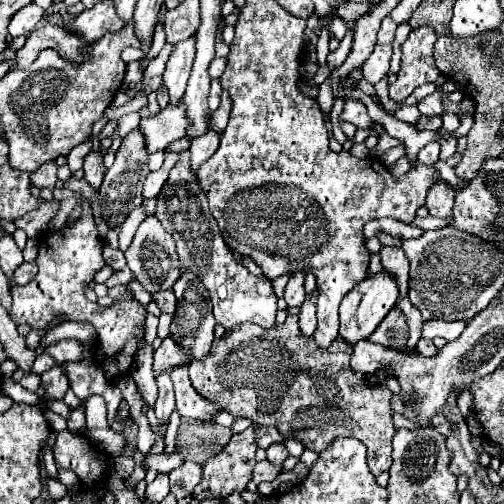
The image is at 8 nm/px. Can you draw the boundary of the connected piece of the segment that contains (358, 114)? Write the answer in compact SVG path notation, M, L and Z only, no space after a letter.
M346 99L344 111L342 111L342 119L350 121L356 127L362 127L362 129L366 129L366 127L372 125L372 119L368 117L366 105L362 101L354 101L354 99Z

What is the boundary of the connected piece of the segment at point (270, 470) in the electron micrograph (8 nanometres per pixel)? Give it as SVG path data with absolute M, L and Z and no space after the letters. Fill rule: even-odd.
M256 461L256 467L252 471L252 481L258 485L262 481L274 481L282 469L276 465L270 465L268 461Z

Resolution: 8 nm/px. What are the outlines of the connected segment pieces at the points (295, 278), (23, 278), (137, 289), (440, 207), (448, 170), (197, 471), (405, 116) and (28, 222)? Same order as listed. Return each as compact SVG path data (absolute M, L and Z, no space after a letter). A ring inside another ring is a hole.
M292 273L290 281L286 285L284 291L284 299L288 303L288 307L298 307L302 305L306 293L304 293L304 273Z
M34 263L18 265L18 269L14 269L14 283L16 285L26 285L28 281L32 281L34 273L36 273L36 265Z
M133 280L128 283L128 287L130 287L131 291L134 294L134 297L138 301L140 305L144 308L150 303L152 300L152 295L142 285L137 281Z
M438 181L438 185L430 189L430 197L426 197L426 207L430 215L440 219L450 219L452 205L454 205L454 191L444 181Z
M438 160L434 164L434 168L438 170L442 179L448 182L451 186L456 189L461 189L468 185L468 181L462 181L455 173L454 168L450 167L445 161Z
M184 461L180 467L176 467L170 473L170 493L176 499L182 499L182 497L190 495L192 489L198 485L200 475L202 475L202 469L200 469L198 463Z
M412 105L400 108L393 116L404 122L415 123L422 114L416 105Z
M58 201L44 203L38 211L30 211L24 217L18 217L14 225L24 229L28 237L36 237L36 235L40 237L42 233L48 231L48 221L56 215L56 211L58 211Z

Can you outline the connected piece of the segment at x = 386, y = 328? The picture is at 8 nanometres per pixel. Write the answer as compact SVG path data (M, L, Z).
M392 309L368 339L390 349L402 349L408 339L408 327L402 313L398 309Z

